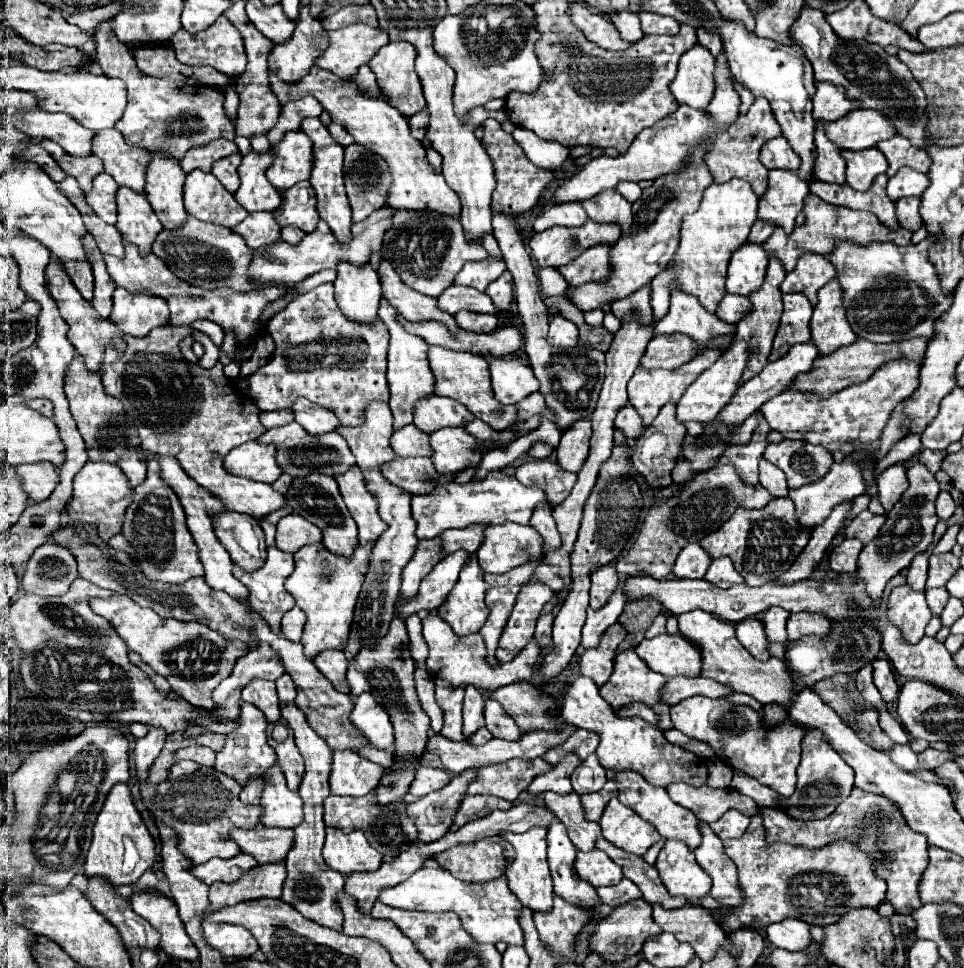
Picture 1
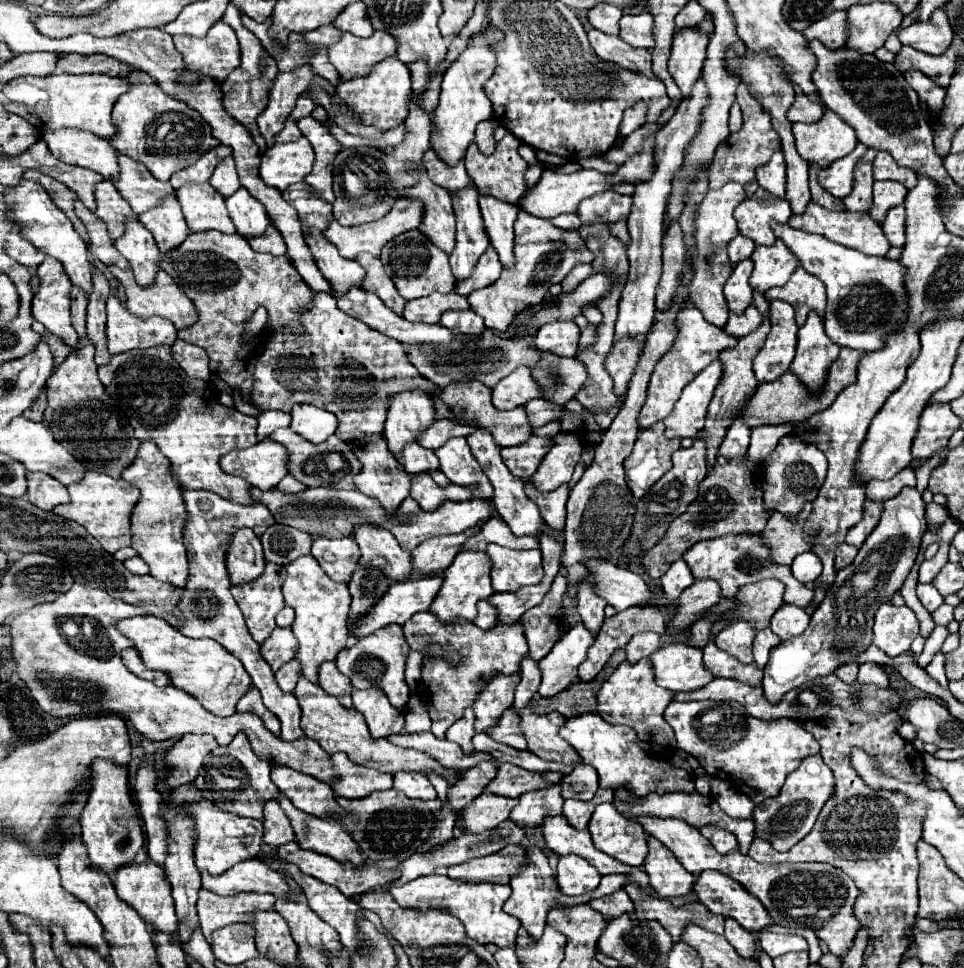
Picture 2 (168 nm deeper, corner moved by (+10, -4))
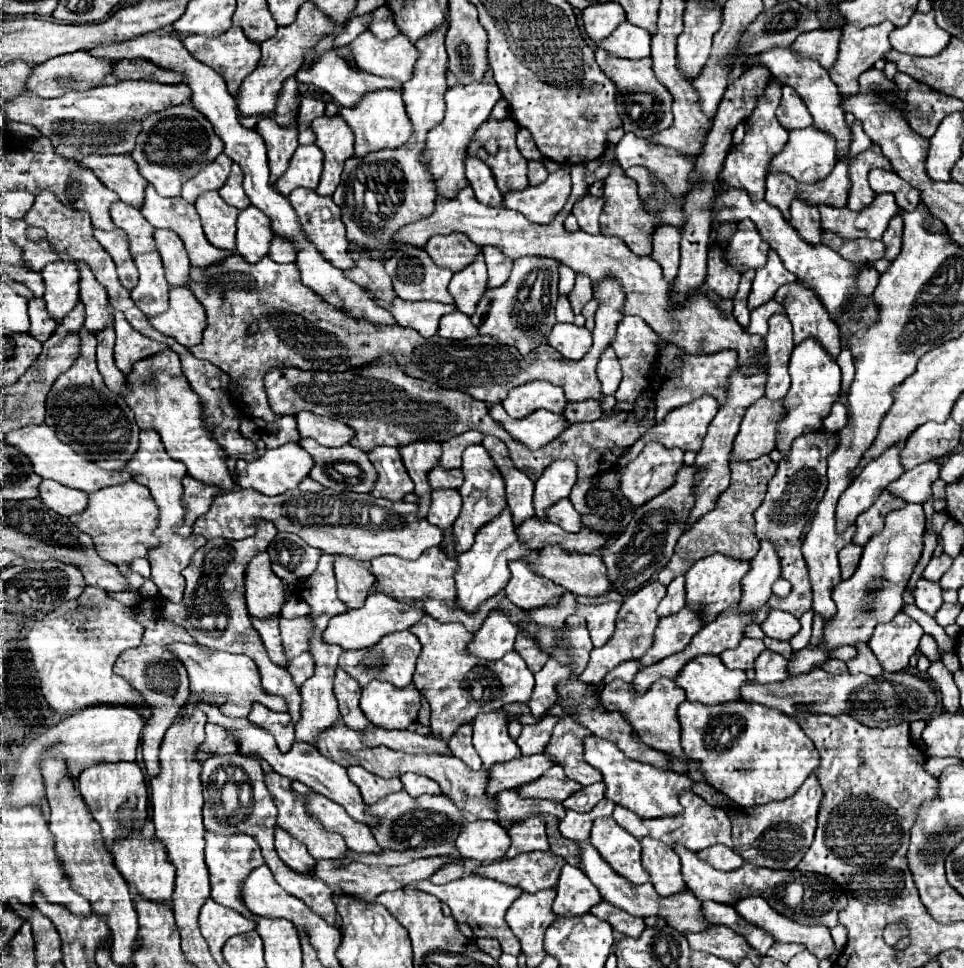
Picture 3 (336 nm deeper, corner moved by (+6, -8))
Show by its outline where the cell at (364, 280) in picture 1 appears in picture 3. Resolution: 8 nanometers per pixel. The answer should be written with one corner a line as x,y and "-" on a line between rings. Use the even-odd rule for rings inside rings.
297,188
287,198
289,198
293,210
297,212
297,218
299,218
301,230
305,232
305,238
319,248
321,256
325,260
329,260
335,268
341,268
341,270
351,268
355,262
353,262
351,254
347,252
349,242
345,238
345,224
341,222
341,210
333,202
333,198
331,196
319,196
315,190
305,190
305,188

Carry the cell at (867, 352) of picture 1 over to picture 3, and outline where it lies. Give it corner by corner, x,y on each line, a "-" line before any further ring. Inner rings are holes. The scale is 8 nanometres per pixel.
761,398
747,410
733,444
733,460
757,460
775,448
775,428
785,416
783,402

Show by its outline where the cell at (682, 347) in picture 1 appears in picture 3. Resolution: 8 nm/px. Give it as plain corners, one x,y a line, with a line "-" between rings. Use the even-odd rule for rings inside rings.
605,348
605,352
601,352
599,364
597,364
597,378
601,382
601,392
605,396
615,394
615,390
621,382
621,366
619,366
619,360
617,360
613,348

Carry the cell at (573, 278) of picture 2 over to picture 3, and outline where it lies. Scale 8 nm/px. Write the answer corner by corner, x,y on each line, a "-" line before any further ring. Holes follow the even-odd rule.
577,274
575,286
573,286
573,290
569,292
569,302
571,302
573,312
575,312
575,314
581,314
583,306
585,306
591,298
593,298
593,286
591,286
589,276

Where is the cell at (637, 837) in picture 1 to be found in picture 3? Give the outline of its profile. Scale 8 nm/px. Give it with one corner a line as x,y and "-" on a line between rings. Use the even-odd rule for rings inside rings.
597,818
589,842
619,876
633,884
649,882
649,874
641,866
639,840
625,832
613,818

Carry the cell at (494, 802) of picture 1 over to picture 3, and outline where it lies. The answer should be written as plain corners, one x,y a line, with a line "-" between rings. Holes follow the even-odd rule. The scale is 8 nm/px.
515,788
497,794
497,814
499,814
499,820
501,820
503,828
509,828
515,818
523,818
523,816
531,816
531,814
541,814
541,812
553,814
559,820
565,818
565,808
563,808
561,802
521,798

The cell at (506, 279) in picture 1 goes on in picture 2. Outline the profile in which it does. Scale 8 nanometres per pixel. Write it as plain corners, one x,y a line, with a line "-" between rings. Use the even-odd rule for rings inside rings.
563,242
515,245
514,255
517,258
515,270
503,270
495,284
475,290
467,298
471,310
485,320
485,326
499,332
507,330
515,314
521,312
525,306
541,304
549,296
549,286
561,282
575,264
593,260
593,252
585,244
581,244
579,248
569,248

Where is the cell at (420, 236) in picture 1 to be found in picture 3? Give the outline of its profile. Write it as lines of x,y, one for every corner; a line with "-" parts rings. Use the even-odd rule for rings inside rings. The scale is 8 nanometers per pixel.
407,244
391,260
385,262
385,270
391,276
395,294
401,300
435,300
435,302
443,302
443,304
453,302
451,294
447,292
447,284
453,274
447,268
437,268
435,262
429,258
429,254
423,248

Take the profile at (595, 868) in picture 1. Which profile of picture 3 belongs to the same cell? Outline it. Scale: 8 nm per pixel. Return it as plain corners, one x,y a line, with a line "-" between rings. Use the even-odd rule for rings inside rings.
565,864
557,884
557,898
553,902
553,912
559,918
575,918
587,914
589,908
599,902
601,894
593,886
593,882
579,868

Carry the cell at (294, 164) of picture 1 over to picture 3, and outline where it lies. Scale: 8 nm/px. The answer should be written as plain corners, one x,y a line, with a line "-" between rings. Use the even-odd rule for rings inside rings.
299,146
291,158
287,172
277,180
275,190
283,196
289,196
295,188
309,188
315,190
323,170
323,152
311,146

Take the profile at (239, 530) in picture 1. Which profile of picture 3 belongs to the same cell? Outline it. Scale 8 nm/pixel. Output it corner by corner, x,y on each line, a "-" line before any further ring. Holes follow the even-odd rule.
267,552
257,554
247,566
245,598
251,616
279,616
285,600
285,584
273,574

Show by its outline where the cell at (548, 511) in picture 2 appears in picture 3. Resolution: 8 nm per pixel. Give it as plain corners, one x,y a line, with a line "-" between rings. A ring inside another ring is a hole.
567,498
549,508
547,520
561,526
567,532
579,532
581,530
581,516
577,514
577,510
573,508
573,504

